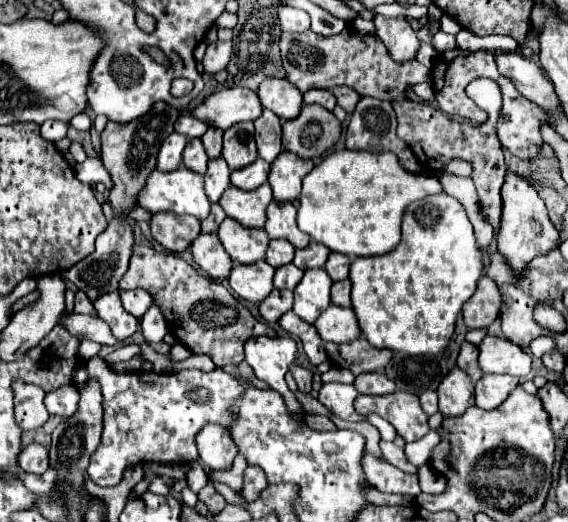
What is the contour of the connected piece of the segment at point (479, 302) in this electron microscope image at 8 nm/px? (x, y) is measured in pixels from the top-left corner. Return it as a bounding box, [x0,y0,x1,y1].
[462,275,502,329]

